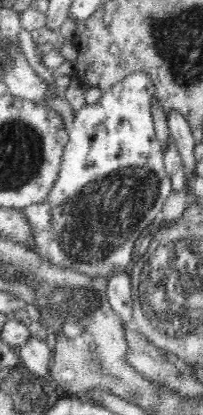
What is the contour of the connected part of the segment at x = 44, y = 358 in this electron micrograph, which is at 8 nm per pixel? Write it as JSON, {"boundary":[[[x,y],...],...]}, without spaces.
{"boundary":[[[32,333],[30,339],[16,350],[21,364],[29,372],[39,377],[49,374],[53,357],[51,357],[51,349],[46,340],[41,340]]]}

